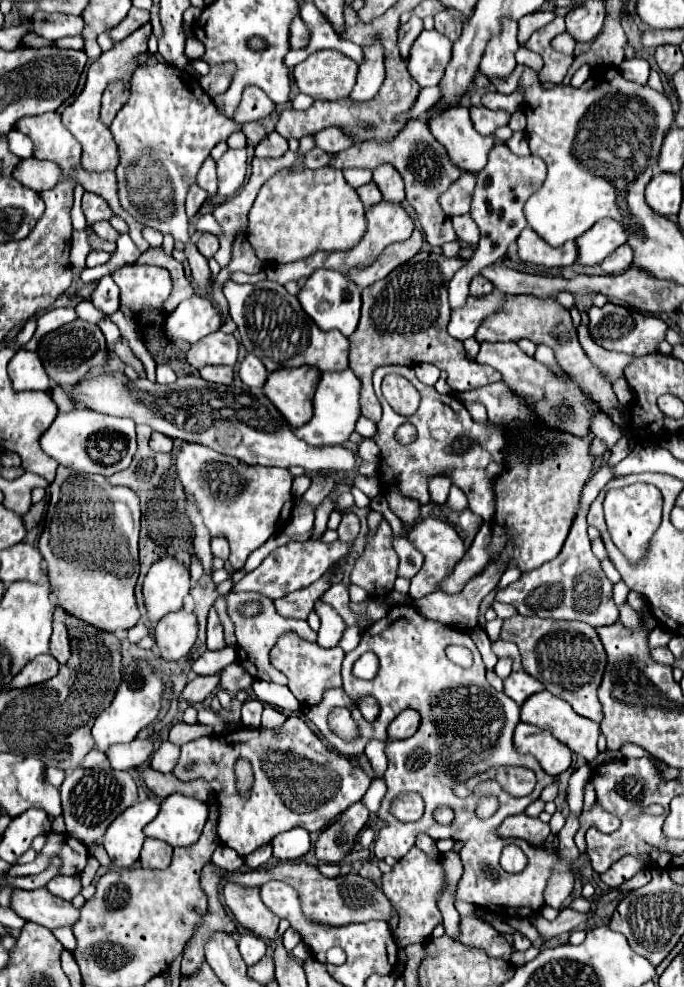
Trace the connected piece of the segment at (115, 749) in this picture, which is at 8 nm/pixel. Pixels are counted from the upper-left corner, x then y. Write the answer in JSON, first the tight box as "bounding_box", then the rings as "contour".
{"bounding_box":[107,737,155,771],"contour":[[[147,737],[147,739],[133,739],[131,743],[125,743],[125,745],[111,745],[107,751],[107,757],[113,769],[127,771],[143,765],[153,751],[155,751],[155,745]]]}

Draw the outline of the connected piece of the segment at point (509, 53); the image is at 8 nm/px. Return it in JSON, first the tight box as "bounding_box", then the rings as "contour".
{"bounding_box":[479,19,519,79],"contour":[[[505,19],[503,21],[503,29],[499,37],[493,37],[487,43],[485,55],[481,59],[479,71],[487,77],[487,79],[505,79],[513,73],[517,61],[515,61],[515,51],[519,49],[517,43],[517,21],[513,19]]]}

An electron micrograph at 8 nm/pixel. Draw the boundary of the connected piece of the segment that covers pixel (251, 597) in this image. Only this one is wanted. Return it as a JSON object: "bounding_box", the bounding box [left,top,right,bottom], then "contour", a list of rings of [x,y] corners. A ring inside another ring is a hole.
{"bounding_box":[227,593,317,685],"contour":[[[229,593],[227,595],[227,603],[229,603],[229,615],[235,623],[235,635],[237,635],[237,659],[239,663],[255,677],[255,679],[263,679],[263,681],[273,681],[273,683],[279,683],[279,685],[287,685],[287,677],[281,675],[281,671],[273,669],[271,661],[269,661],[269,653],[273,649],[273,645],[277,643],[277,639],[283,635],[283,633],[297,633],[301,639],[305,641],[315,641],[317,639],[317,633],[309,627],[307,621],[301,621],[301,619],[285,619],[281,617],[275,607],[273,607],[273,601],[259,595],[259,593]],[[249,601],[257,601],[261,605],[261,611],[253,617],[245,617],[241,615],[239,607],[243,603],[249,603]]]}

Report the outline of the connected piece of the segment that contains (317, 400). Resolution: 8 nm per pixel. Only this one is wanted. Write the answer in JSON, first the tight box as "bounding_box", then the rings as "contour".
{"bounding_box":[295,369,361,447],"contour":[[[345,369],[339,373],[323,373],[317,385],[317,391],[313,395],[313,417],[303,427],[295,429],[297,437],[301,437],[305,443],[313,447],[345,443],[349,435],[355,431],[355,423],[361,415],[359,391],[361,391],[361,381],[355,377],[351,369]]]}

